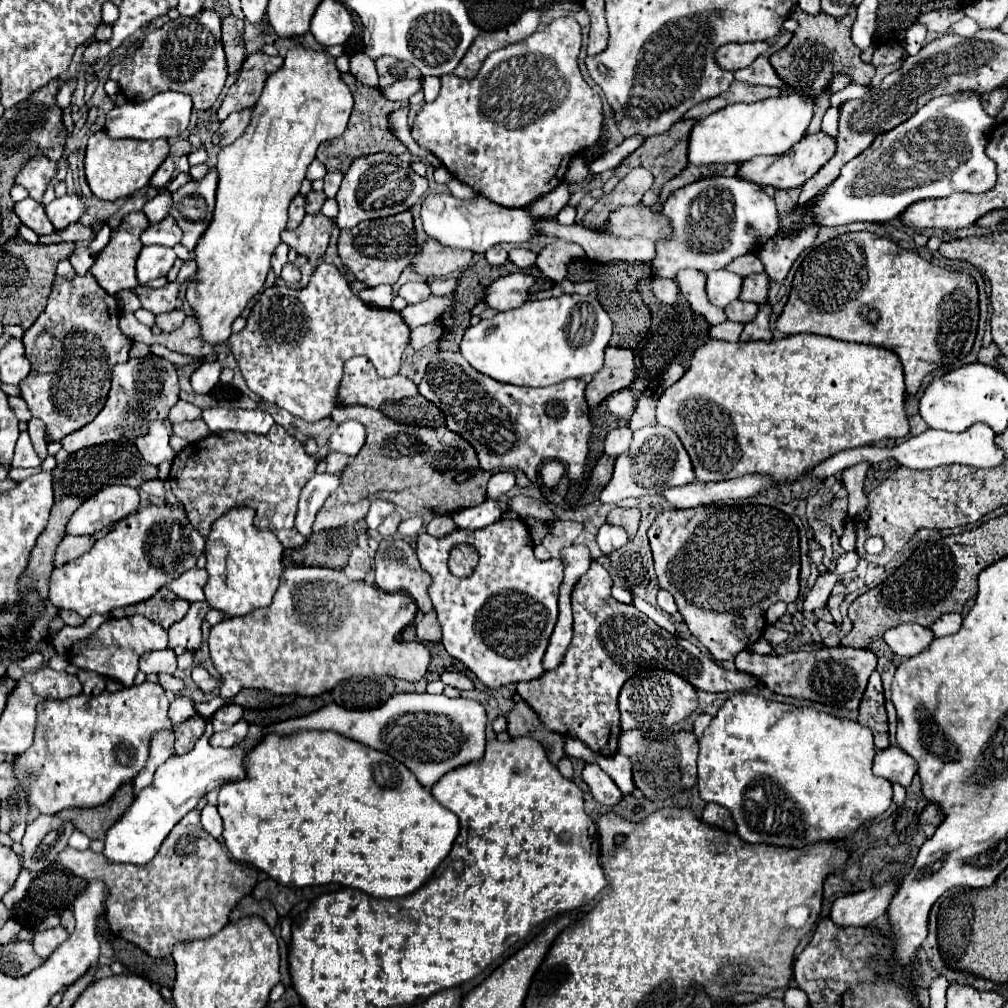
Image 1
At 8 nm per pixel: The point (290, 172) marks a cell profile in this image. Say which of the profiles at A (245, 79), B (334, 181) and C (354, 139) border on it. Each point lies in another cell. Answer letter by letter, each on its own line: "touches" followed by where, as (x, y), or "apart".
A: touches (265, 82)
B: apart
C: touches (336, 137)

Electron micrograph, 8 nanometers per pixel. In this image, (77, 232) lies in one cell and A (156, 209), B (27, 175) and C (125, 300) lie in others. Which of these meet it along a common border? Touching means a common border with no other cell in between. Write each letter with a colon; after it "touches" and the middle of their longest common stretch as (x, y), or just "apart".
A: apart
B: apart
C: apart

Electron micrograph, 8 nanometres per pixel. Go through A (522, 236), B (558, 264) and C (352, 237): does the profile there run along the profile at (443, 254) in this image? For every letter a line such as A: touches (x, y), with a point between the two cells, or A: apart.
A: touches (452, 247)
B: apart
C: touches (414, 257)

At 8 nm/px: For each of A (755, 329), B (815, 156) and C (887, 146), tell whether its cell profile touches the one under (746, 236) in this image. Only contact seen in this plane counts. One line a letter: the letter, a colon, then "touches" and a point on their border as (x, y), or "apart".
A: apart
B: touches (749, 181)
C: touches (778, 221)

